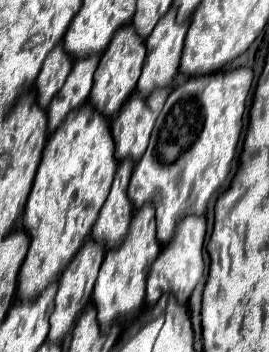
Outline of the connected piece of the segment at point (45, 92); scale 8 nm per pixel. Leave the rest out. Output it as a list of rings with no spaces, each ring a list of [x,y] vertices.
[[[58,44],[50,54],[48,58],[44,60],[44,66],[38,74],[38,80],[36,80],[36,92],[38,92],[38,104],[40,108],[48,110],[48,104],[50,100],[54,98],[54,94],[62,88],[64,80],[68,78],[68,72],[72,70],[72,56],[68,56],[62,48],[62,44]]]

